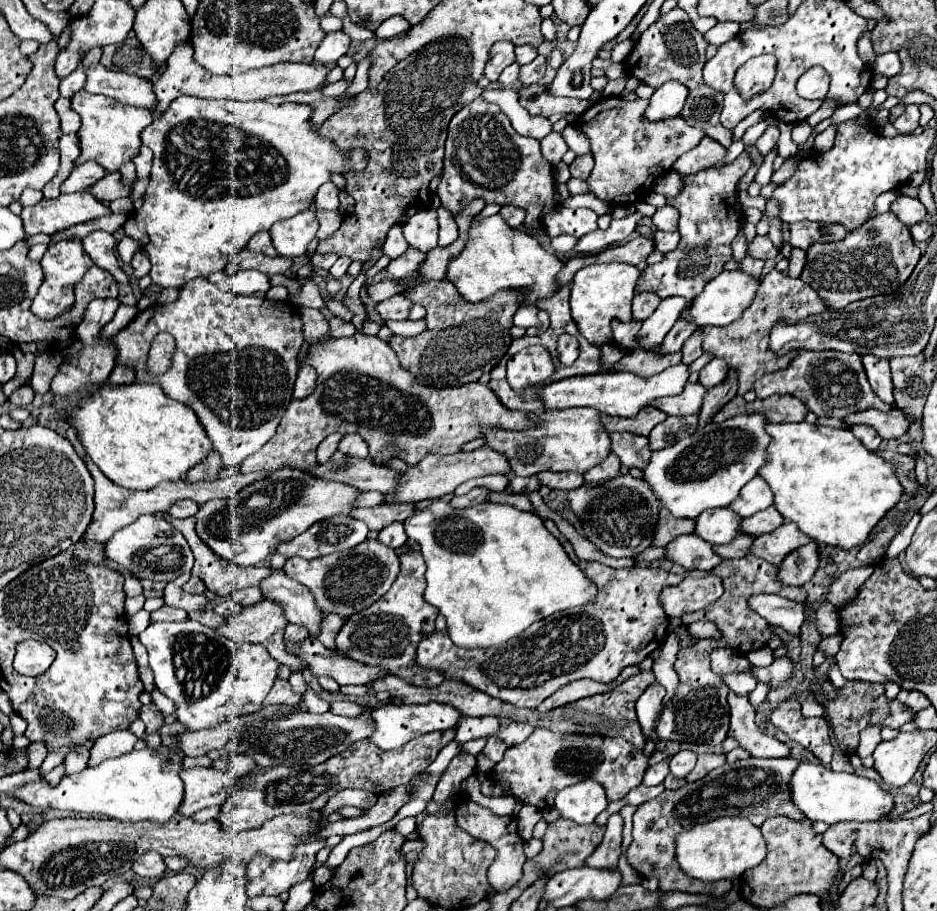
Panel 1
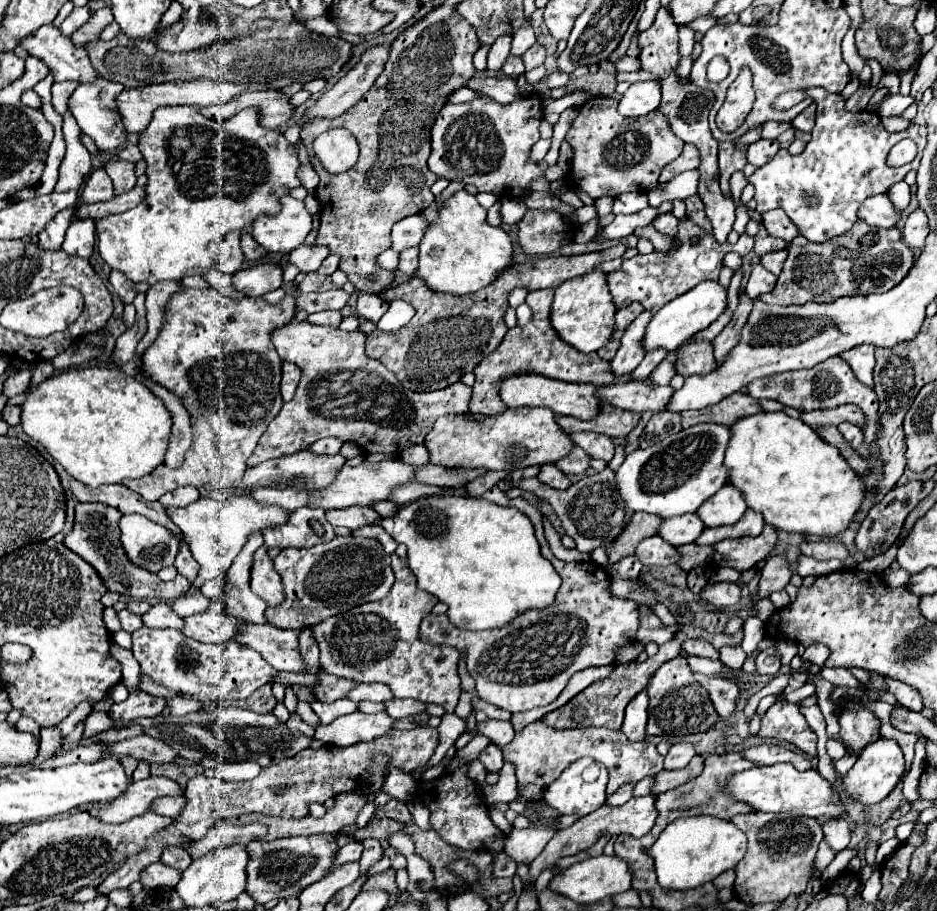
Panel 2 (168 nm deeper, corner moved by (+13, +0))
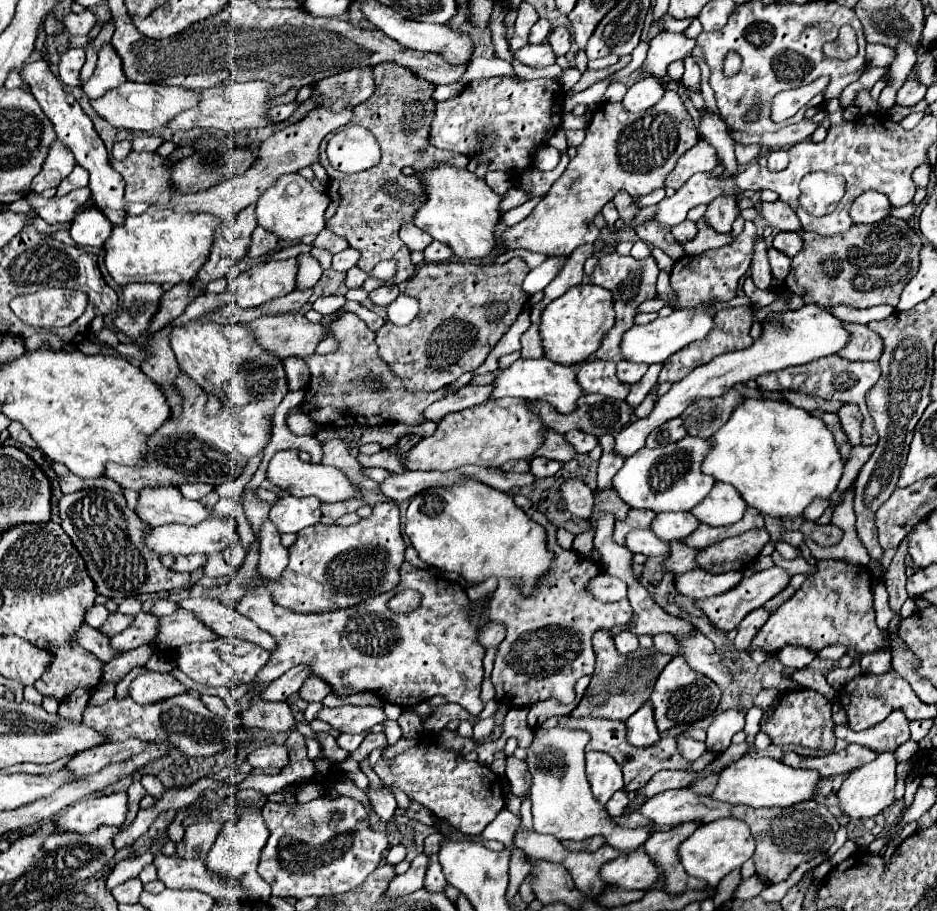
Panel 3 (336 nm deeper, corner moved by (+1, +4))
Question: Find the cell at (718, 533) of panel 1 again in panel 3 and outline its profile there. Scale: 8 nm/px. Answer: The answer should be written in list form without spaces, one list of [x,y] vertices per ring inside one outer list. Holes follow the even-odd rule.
[[[658,513],[650,529],[658,539],[670,543],[674,539],[688,537],[698,525],[700,523],[692,513]]]

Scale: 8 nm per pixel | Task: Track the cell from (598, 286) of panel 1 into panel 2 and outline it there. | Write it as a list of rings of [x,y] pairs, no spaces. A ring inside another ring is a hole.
[[[600,269],[574,279],[566,279],[560,287],[554,289],[554,303],[550,313],[552,327],[566,343],[570,343],[582,353],[598,351],[608,343],[614,331],[614,315],[616,315],[616,307],[610,289],[606,285],[606,273]]]

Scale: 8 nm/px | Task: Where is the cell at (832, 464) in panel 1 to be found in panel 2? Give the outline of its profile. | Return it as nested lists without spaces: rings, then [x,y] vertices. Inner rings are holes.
[[[756,413],[734,423],[724,465],[730,469],[730,483],[744,493],[748,507],[762,513],[768,525],[788,533],[836,537],[850,527],[868,493],[864,479],[848,465],[838,447],[826,443],[802,419],[792,419],[786,413]]]

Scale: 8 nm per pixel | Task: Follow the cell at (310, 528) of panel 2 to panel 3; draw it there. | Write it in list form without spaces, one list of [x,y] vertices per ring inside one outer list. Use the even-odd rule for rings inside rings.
[[[284,495],[270,509],[270,521],[280,533],[298,533],[304,527],[316,525],[320,521],[320,499],[314,497],[292,497]]]

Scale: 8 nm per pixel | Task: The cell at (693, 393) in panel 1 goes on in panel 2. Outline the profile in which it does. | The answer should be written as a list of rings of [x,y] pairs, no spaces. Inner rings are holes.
[[[616,383],[598,387],[598,397],[604,403],[612,403],[618,409],[624,411],[636,411],[636,413],[658,413],[666,409],[666,403],[674,395],[674,389],[670,385],[666,387],[648,387],[644,383]]]

